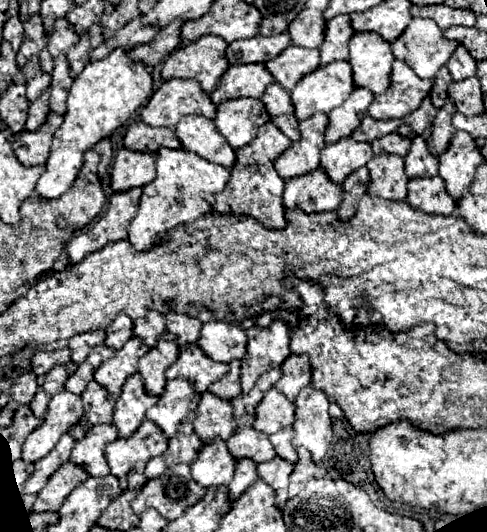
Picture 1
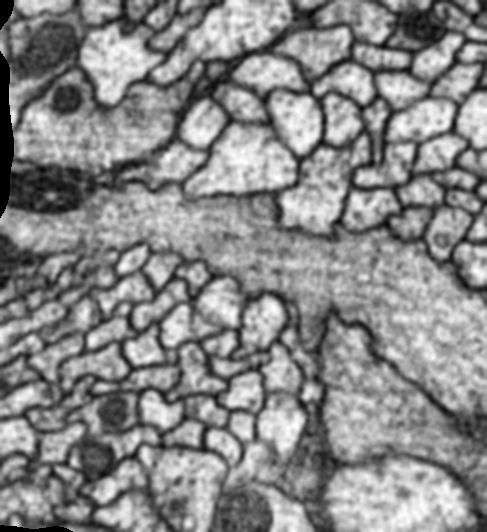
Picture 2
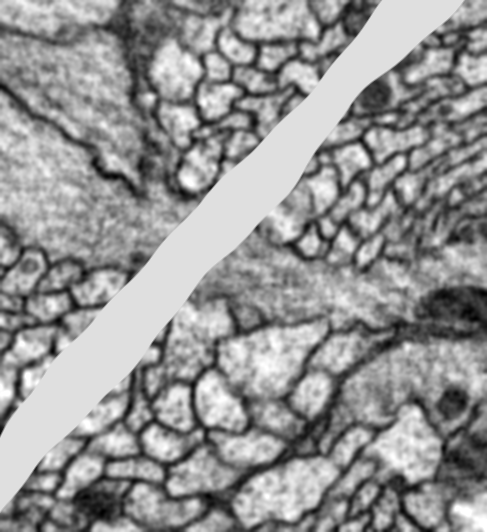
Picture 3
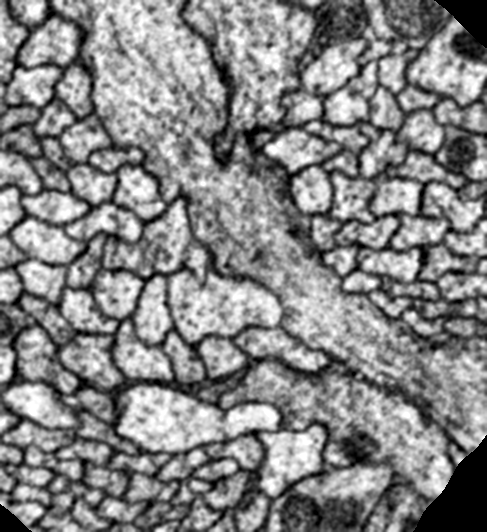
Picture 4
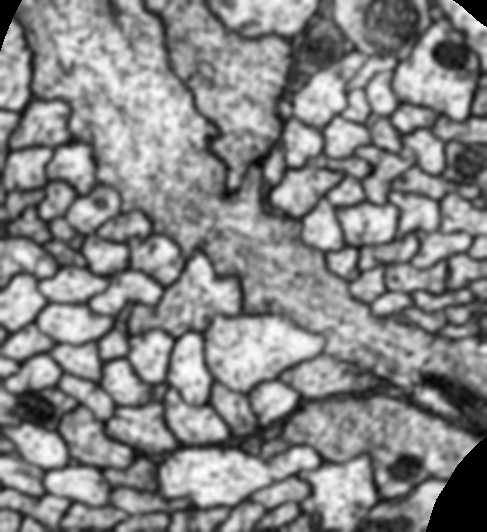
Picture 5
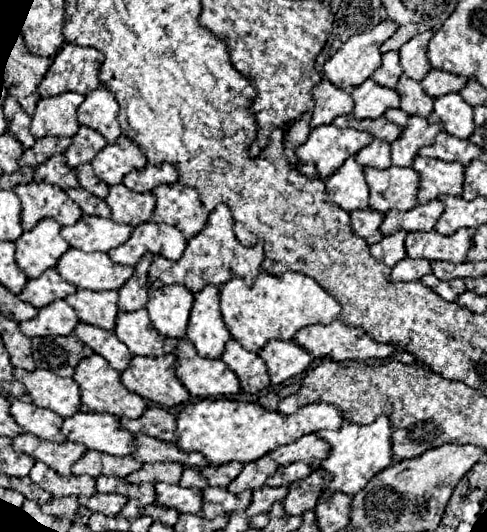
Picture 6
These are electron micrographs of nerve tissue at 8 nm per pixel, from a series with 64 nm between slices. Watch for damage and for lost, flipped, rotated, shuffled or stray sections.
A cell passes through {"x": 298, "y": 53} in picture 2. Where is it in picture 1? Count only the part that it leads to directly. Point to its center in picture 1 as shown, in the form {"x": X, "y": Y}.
{"x": 203, "y": 58}

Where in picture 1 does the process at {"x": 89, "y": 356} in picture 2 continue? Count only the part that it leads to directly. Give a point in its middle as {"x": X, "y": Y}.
{"x": 148, "y": 440}

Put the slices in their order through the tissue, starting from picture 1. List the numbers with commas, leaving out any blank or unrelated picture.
1, 4, 6, 5, 3, 2

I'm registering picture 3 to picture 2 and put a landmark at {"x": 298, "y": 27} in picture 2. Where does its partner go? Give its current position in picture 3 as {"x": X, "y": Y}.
{"x": 223, "y": 492}

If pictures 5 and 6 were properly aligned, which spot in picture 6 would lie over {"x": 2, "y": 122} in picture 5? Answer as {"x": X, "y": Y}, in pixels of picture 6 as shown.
{"x": 34, "y": 65}

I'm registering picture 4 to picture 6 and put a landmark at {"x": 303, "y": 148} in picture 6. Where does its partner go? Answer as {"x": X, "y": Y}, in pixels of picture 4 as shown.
{"x": 271, "y": 147}

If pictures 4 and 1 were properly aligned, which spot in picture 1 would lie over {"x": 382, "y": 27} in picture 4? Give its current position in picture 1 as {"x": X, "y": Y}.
{"x": 322, "y": 488}

